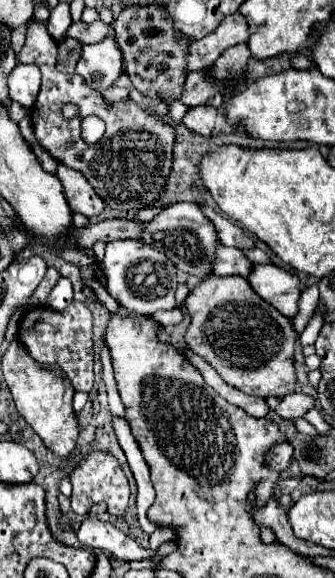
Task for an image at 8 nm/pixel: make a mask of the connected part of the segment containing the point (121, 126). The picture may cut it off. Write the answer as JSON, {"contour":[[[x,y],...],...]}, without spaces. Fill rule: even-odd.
{"contour":[[[31,17],[27,23],[27,39],[19,53],[21,63],[33,63],[41,69],[43,83],[35,105],[31,107],[31,123],[35,137],[41,147],[59,163],[77,169],[85,175],[97,195],[107,203],[107,207],[117,211],[153,207],[167,187],[167,179],[173,167],[173,145],[175,127],[163,123],[155,113],[139,107],[131,97],[123,101],[107,101],[101,93],[85,85],[83,77],[77,73],[69,75],[55,67],[57,41],[47,33],[47,23]],[[65,103],[75,103],[79,107],[79,117],[65,121],[61,107]],[[95,113],[107,125],[103,139],[89,145],[81,137],[81,119]]]}

